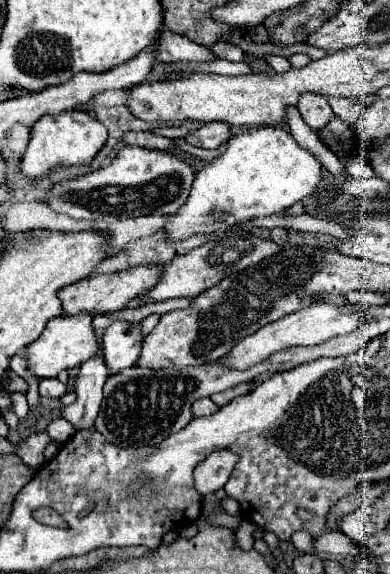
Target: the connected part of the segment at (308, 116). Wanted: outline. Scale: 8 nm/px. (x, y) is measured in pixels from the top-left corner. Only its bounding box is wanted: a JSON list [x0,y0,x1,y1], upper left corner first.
[298,93,334,129]

